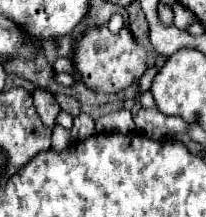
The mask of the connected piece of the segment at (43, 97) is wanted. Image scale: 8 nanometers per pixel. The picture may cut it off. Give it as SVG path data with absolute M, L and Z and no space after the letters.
M38 87L34 93L32 93L32 99L34 99L34 107L42 119L42 123L46 127L54 127L56 125L56 115L60 111L60 105L56 103L54 95L48 91L48 89L42 89Z

